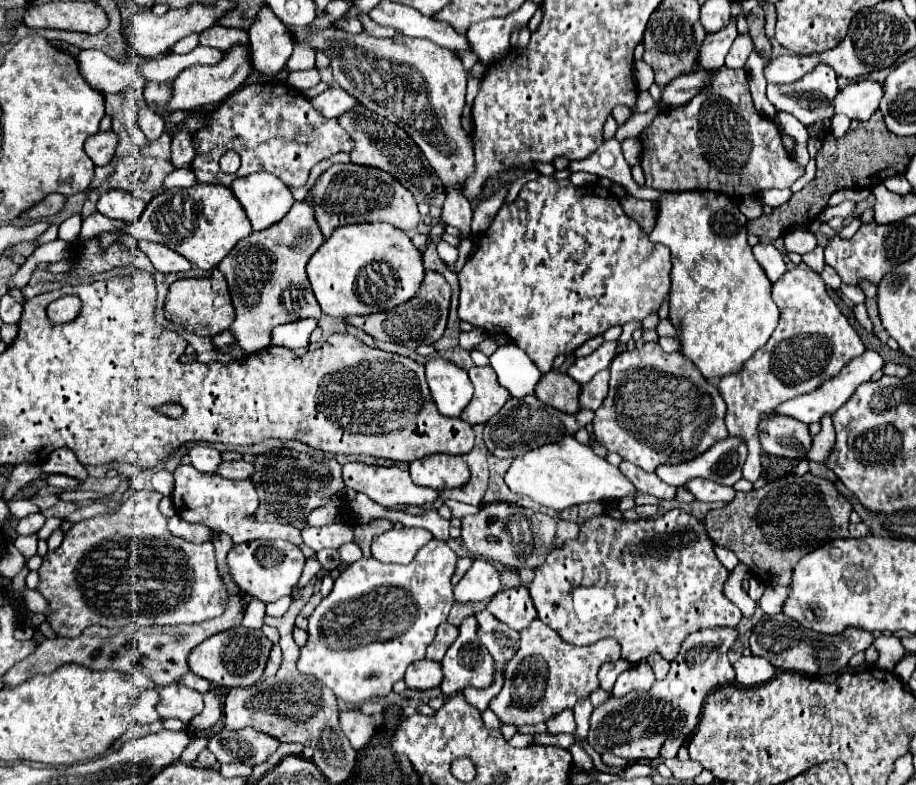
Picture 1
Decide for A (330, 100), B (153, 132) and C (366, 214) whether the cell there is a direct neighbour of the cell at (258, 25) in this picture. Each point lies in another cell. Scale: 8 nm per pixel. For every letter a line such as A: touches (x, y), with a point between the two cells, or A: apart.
A: apart
B: apart
C: apart

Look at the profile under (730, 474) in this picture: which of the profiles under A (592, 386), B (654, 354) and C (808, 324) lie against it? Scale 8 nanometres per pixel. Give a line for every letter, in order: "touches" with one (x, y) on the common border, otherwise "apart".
A: apart
B: touches (693, 457)
C: touches (746, 447)

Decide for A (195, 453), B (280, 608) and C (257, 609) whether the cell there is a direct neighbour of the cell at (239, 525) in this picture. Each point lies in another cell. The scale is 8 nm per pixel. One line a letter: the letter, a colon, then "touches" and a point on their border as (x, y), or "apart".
A: touches (201, 471)
B: apart
C: apart

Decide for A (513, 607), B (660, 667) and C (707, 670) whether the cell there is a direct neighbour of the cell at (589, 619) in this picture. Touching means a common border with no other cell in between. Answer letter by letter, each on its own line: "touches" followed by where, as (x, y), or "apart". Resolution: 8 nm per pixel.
A: touches (532, 602)
B: touches (660, 655)
C: touches (698, 630)

